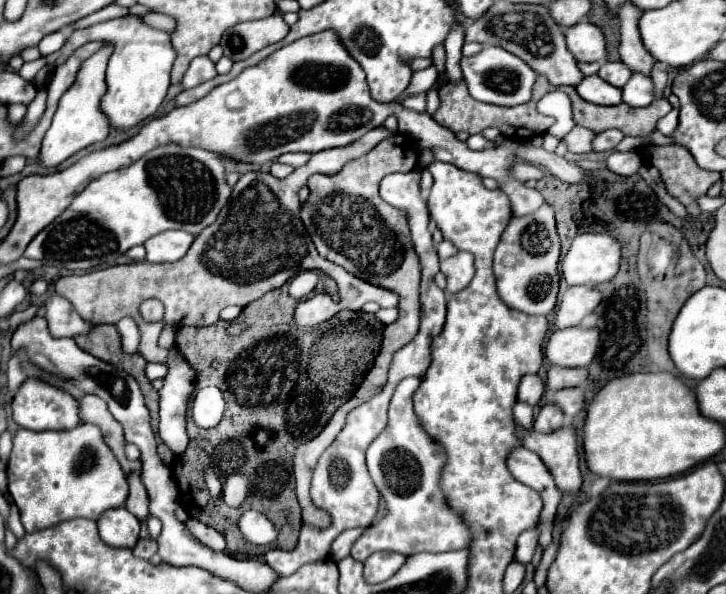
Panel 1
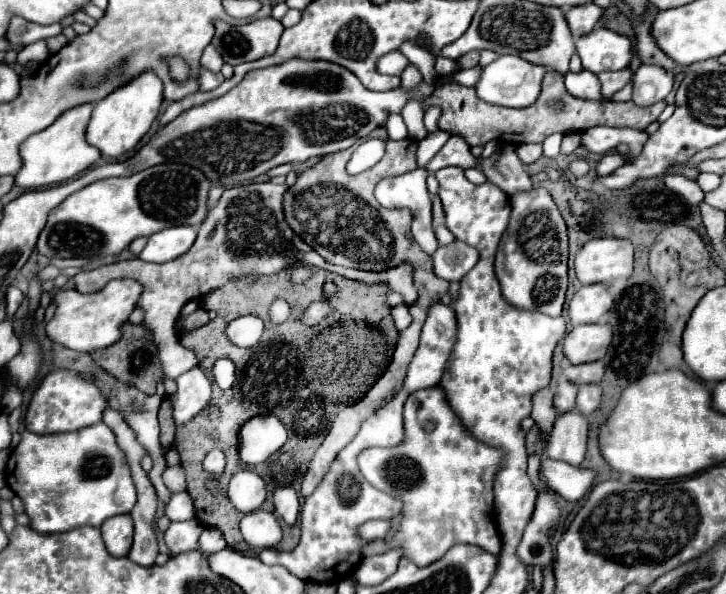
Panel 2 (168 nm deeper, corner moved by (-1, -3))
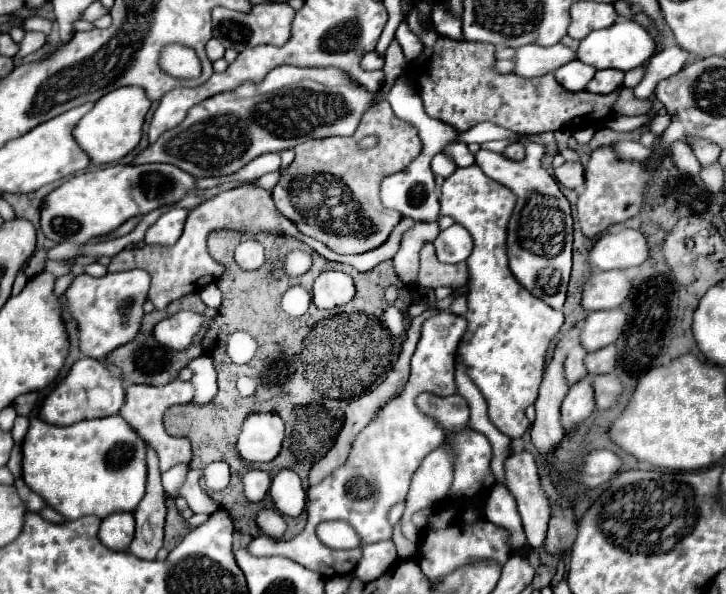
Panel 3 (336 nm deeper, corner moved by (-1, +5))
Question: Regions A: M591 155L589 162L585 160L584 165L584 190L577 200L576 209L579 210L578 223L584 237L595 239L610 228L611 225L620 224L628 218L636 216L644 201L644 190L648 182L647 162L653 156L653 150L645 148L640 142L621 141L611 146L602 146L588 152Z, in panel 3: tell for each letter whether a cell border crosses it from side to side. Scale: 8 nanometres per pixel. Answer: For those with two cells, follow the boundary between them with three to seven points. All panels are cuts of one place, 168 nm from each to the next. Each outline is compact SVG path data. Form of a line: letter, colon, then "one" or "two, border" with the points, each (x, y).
A: two, border (612, 145), (612, 150), (620, 158), (646, 162)

